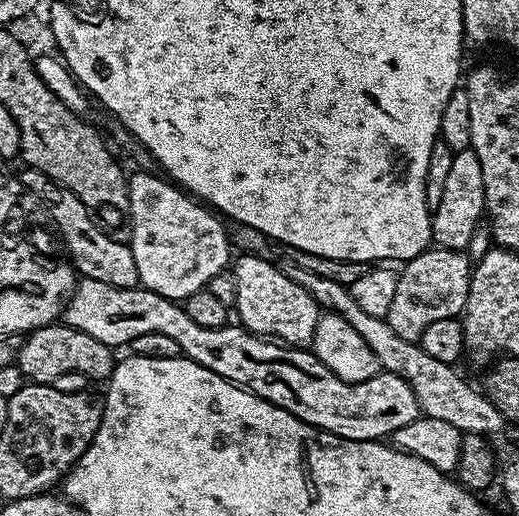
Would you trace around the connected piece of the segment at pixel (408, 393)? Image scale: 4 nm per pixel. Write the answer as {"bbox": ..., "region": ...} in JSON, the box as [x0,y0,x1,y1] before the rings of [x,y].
{"bbox":[63,278,421,442],"region":[[[81,278],[78,281],[77,291],[68,295],[63,306],[64,325],[71,328],[79,328],[87,332],[87,336],[95,336],[102,344],[114,348],[128,347],[135,336],[143,336],[146,332],[159,332],[163,336],[175,340],[179,344],[182,355],[193,362],[203,364],[203,368],[211,368],[219,376],[223,376],[229,382],[257,394],[263,400],[291,412],[299,420],[311,424],[316,430],[326,430],[340,438],[346,438],[352,442],[376,442],[392,436],[399,428],[411,424],[421,414],[421,408],[416,402],[415,392],[407,380],[401,379],[395,374],[382,372],[371,376],[371,380],[362,382],[344,382],[323,364],[323,360],[316,358],[309,348],[287,346],[277,340],[270,340],[262,335],[253,334],[240,324],[226,324],[219,328],[203,328],[195,324],[191,316],[187,316],[184,305],[180,301],[159,296],[159,292],[146,290],[138,284],[131,288],[119,288],[111,284],[103,284],[103,280],[91,280]]]}

